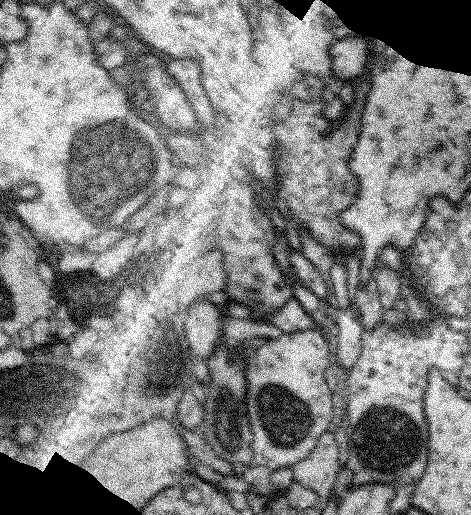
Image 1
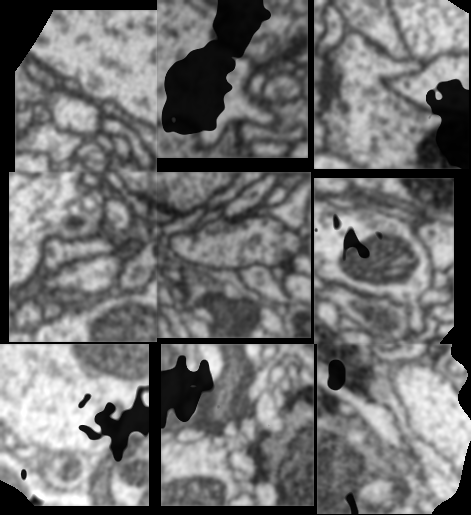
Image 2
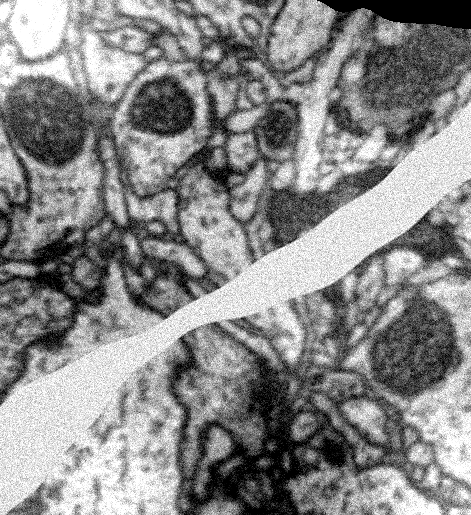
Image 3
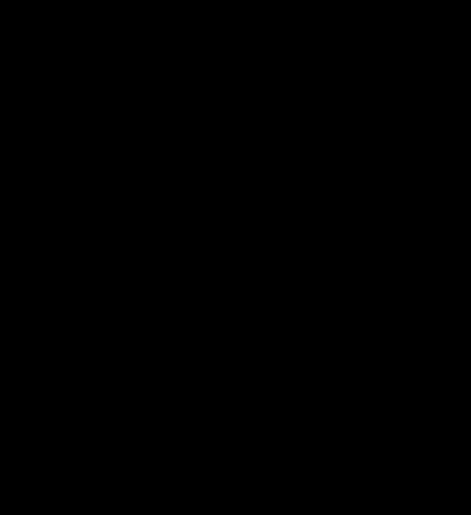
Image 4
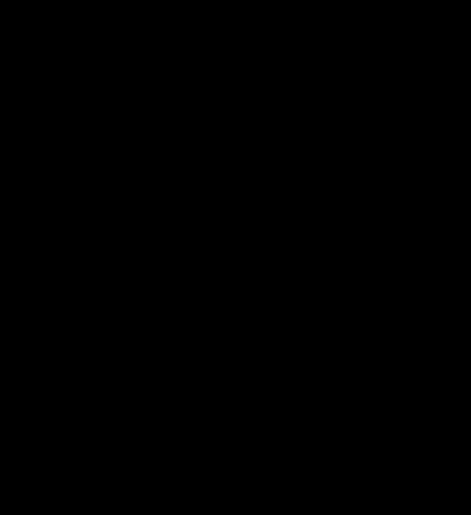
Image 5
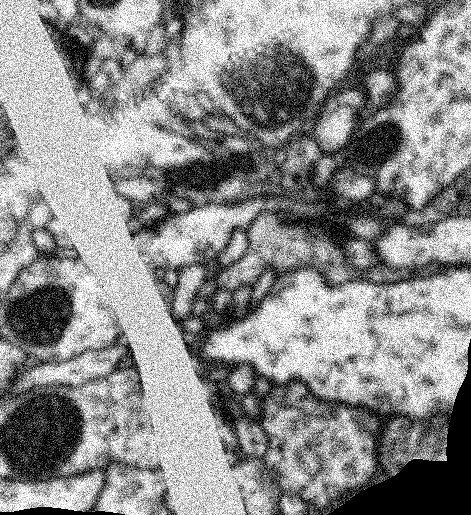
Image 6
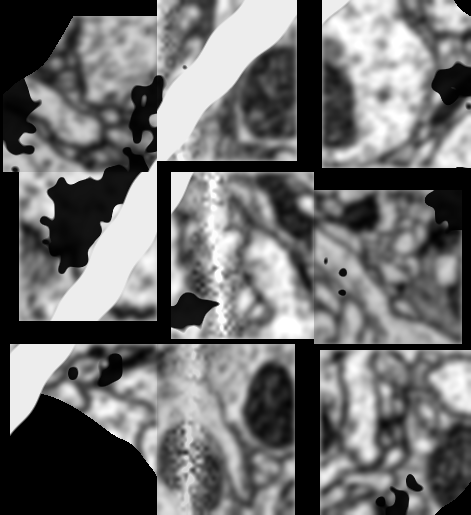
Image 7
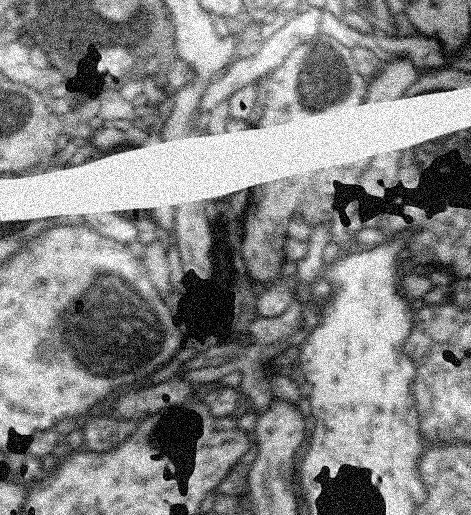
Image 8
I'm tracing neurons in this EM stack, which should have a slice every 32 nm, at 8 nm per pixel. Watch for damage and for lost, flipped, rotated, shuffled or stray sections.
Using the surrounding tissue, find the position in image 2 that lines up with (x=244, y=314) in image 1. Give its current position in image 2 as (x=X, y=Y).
(x=289, y=253)

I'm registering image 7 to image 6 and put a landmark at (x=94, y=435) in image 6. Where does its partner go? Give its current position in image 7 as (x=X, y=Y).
(x=158, y=421)

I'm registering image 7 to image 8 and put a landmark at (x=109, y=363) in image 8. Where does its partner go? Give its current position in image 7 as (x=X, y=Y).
(x=261, y=76)

